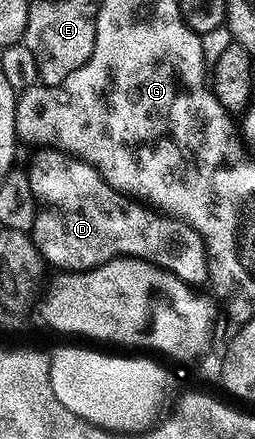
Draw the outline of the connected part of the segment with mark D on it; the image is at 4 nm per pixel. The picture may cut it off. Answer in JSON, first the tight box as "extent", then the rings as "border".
{"extent":[28,148,210,286],"border":[[[48,148],[33,154],[35,156],[30,160],[28,171],[34,201],[38,203],[38,213],[32,235],[39,254],[51,269],[62,268],[63,273],[86,272],[104,262],[115,260],[118,256],[135,256],[176,274],[176,278],[191,286],[207,283],[210,261],[206,259],[206,244],[200,234],[196,234],[196,230],[176,218],[165,216],[162,212],[122,195],[108,186],[108,182],[104,182],[102,175],[88,166],[88,162],[77,160],[67,152]]]}

